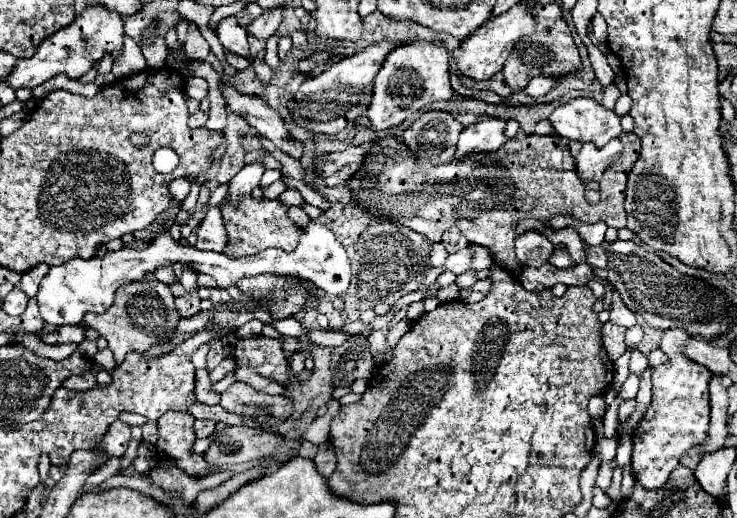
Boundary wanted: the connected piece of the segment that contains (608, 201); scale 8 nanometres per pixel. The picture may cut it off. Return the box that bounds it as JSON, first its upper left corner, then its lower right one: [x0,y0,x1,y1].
[347,132,641,278]

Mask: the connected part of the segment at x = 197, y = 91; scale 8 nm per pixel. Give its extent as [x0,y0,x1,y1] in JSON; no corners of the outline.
[185,77,208,101]

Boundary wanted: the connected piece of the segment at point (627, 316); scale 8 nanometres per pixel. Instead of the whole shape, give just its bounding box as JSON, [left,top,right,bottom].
[609,292,637,328]

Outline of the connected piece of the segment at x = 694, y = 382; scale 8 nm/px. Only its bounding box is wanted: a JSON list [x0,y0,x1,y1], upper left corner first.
[633,328,711,490]

